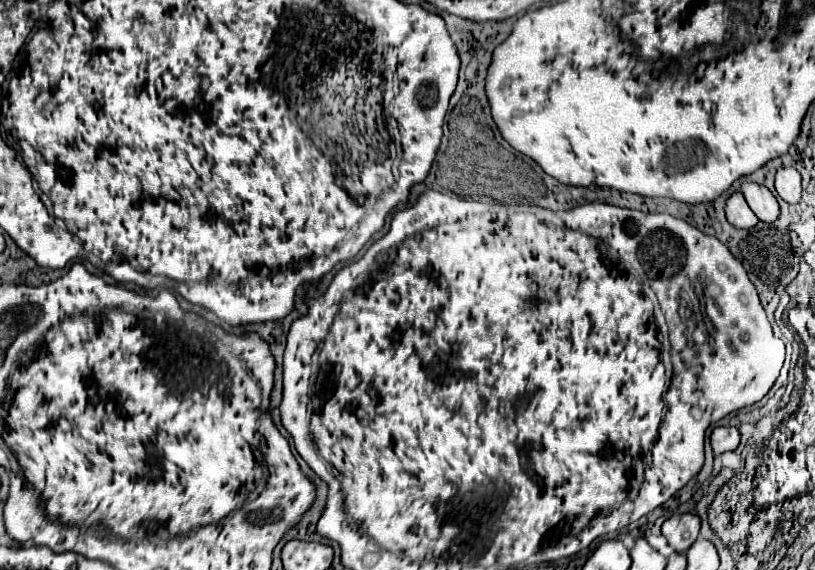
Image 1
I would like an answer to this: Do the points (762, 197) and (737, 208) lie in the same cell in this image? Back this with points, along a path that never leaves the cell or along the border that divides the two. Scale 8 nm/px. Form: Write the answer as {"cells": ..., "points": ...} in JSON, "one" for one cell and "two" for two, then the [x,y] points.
{"cells":"two","points":[[740,190],[742,191],[742,194],[745,196],[746,202],[749,204],[749,207],[753,210],[753,213],[759,218],[760,222]]}

